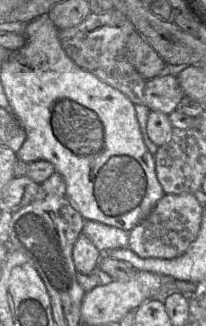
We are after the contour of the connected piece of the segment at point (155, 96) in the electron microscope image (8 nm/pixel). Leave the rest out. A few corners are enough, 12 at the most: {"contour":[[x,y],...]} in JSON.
{"contour":[[175,71],[146,81],[145,105],[169,115],[184,93]]}

